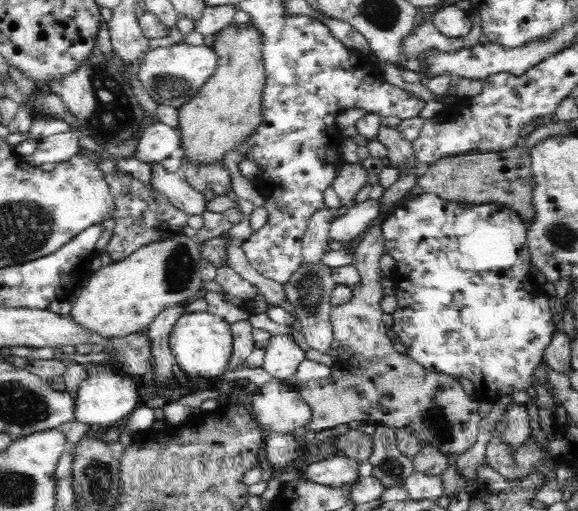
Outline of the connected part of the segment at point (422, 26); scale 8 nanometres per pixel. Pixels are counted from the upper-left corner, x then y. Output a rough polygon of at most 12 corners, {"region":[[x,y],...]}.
{"region":[[431,16],[421,17],[411,38],[403,40],[403,57],[413,60],[433,48],[455,52],[466,38],[439,33]]}

